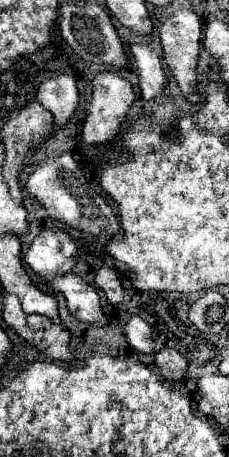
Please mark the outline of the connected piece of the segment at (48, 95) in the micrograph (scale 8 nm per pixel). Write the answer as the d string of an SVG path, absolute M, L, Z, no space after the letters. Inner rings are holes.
M60 74L48 82L42 82L36 100L54 114L56 126L64 126L78 108L80 96L76 90L76 80L68 74Z

